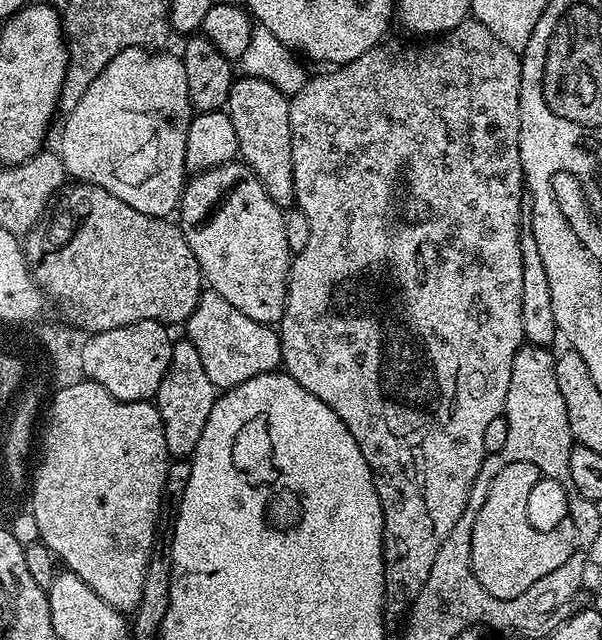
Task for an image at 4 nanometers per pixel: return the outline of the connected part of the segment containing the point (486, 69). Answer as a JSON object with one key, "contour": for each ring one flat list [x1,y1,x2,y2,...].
{"contour":[[465,20,459,22,452,30,448,30,442,35,433,37,431,40,420,40,417,46,407,46,404,42,385,41,383,44,370,48,358,60,345,62,342,66,329,69,329,74,320,74,309,77,307,82,302,84,298,93,291,95,290,112,290,132,293,136,293,188,295,190,295,205,310,220,310,241,306,248,295,255,291,266,288,268,288,299,284,305,284,315,278,323,278,333,280,336,280,361,283,369,306,392,318,396,322,404,326,404,350,428,350,436,358,444,366,464,372,470,372,479,378,492,378,500,382,504,382,516,384,517,384,621,392,624,399,623,401,619,411,610,414,600,418,600,418,592,422,592,422,584,426,584,430,576,430,567,434,565,434,560,438,556,438,548,442,548,442,540,450,536,450,532,455,526,461,525,464,509,472,498,472,485,478,476,485,460,484,440,486,428,490,425,490,420,501,417,506,404,506,392,510,388,510,368,512,361,521,346,525,345,526,339,522,332,522,248,520,247,520,201,526,192,524,180,524,169,520,159,520,59,521,55,515,50,506,48,486,24,475,20]]}

